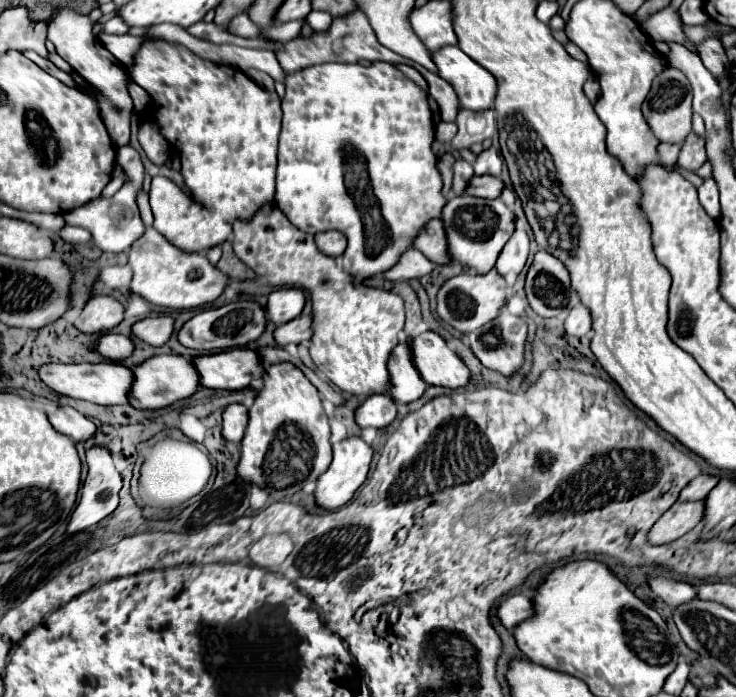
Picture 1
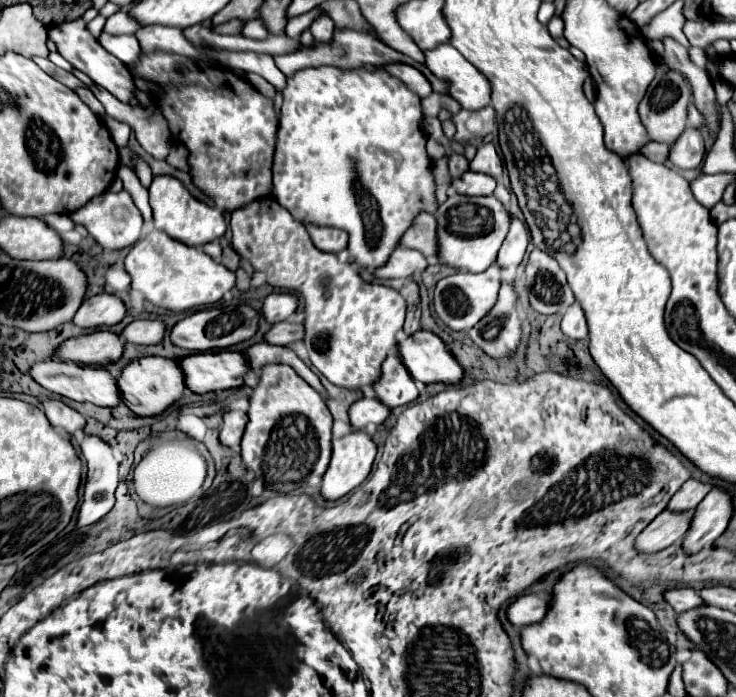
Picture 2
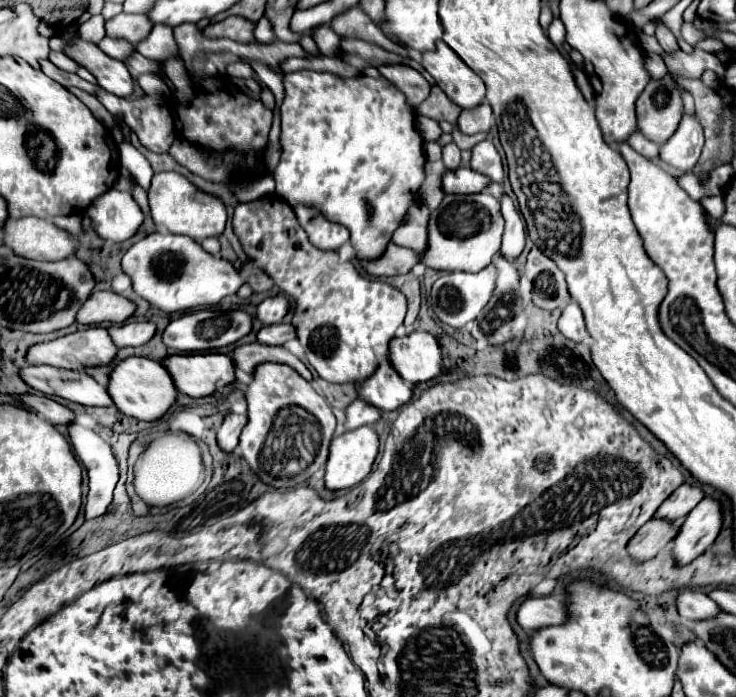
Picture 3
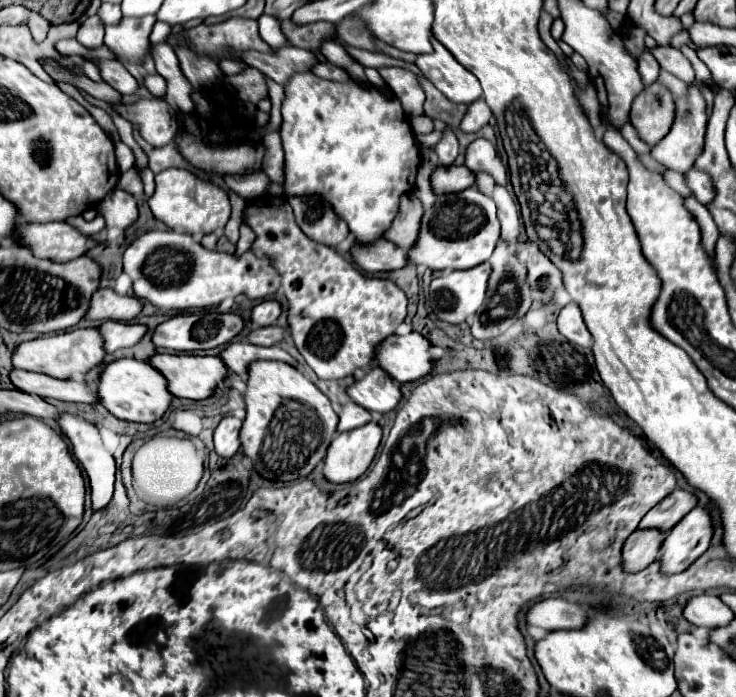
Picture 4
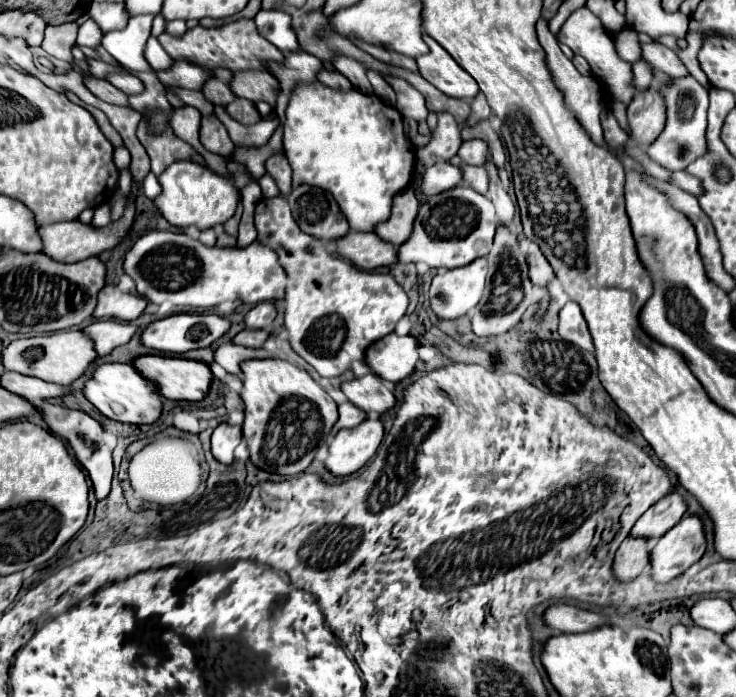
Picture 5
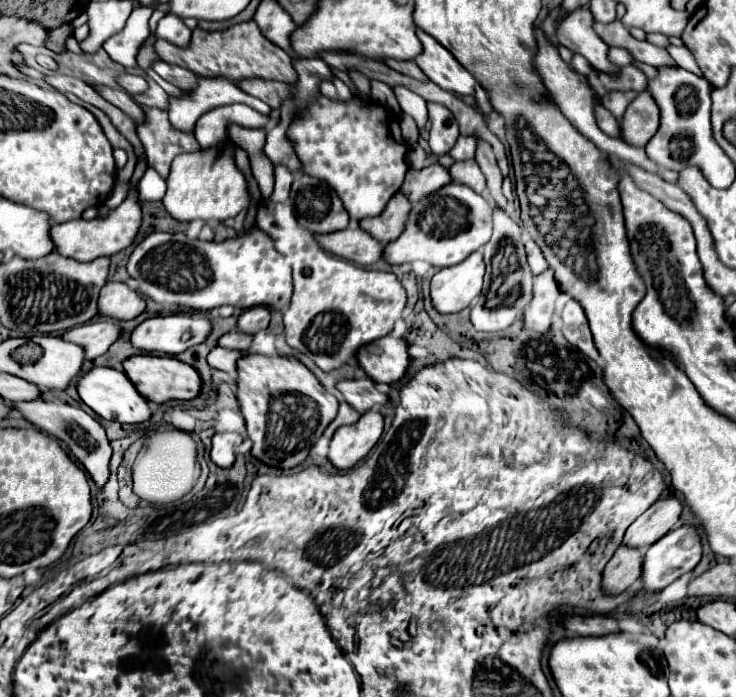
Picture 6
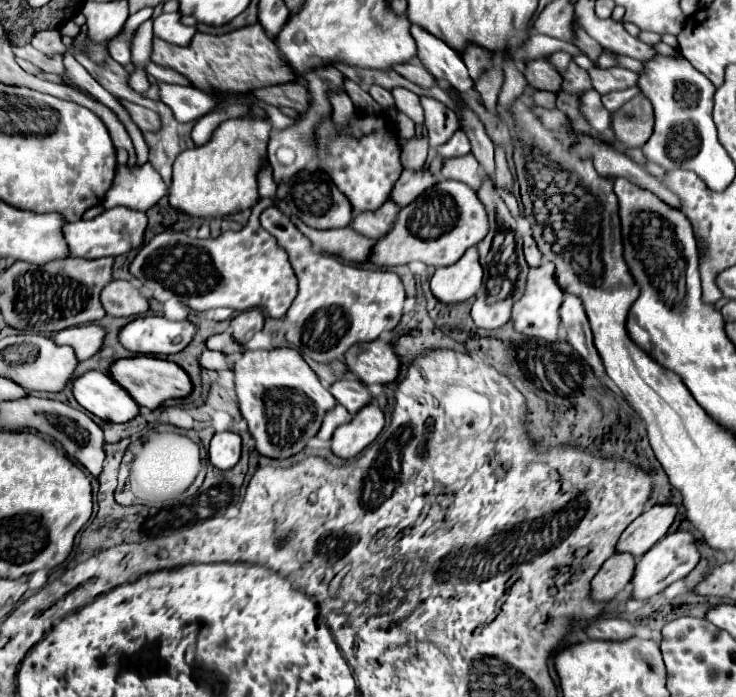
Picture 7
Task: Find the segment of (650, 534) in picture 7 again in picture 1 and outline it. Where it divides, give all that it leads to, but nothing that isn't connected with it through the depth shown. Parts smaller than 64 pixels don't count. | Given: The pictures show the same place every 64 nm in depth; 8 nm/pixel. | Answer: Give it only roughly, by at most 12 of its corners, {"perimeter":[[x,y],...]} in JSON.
{"perimeter":[[696,476],[682,492],[680,502],[702,500],[718,484],[718,476]]}

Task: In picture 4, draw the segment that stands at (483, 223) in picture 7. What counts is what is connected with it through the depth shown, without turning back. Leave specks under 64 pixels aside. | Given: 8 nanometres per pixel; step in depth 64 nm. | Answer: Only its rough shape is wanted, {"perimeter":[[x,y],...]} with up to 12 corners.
{"perimeter":[[478,188],[424,212],[412,264],[468,270],[488,262],[500,220]]}

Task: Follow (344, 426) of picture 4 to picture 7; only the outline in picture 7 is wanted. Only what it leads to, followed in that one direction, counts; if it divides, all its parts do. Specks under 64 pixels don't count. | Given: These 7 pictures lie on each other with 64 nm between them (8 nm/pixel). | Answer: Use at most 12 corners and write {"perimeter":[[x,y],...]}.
{"perimeter":[[338,404],[326,414],[318,438],[330,440],[340,424],[350,422],[352,416]]}

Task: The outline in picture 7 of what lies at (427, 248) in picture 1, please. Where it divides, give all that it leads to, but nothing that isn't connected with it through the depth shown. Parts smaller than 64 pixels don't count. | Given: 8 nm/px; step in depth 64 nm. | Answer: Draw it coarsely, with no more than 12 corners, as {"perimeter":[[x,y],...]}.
{"perimeter":[[388,200],[350,226],[372,240],[390,232],[400,206]]}

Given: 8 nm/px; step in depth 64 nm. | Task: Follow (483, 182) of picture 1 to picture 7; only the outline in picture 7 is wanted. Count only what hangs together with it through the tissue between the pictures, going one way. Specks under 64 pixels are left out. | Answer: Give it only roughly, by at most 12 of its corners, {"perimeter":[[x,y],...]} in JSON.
{"perimeter":[[404,170],[390,198],[406,206],[438,178],[428,170]]}

